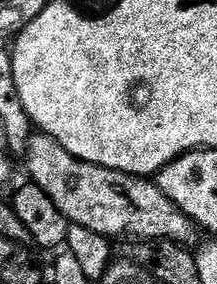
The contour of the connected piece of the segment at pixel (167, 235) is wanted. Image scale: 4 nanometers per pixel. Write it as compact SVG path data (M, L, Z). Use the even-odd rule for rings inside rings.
M42 133L32 134L25 162L31 174L30 182L49 193L49 201L61 209L68 224L76 223L85 229L93 229L93 233L101 233L111 241L128 235L131 239L151 239L186 246L195 239L197 228L194 221L177 209L177 205L173 205L150 178L126 175L75 159L73 153L69 153L56 139Z

